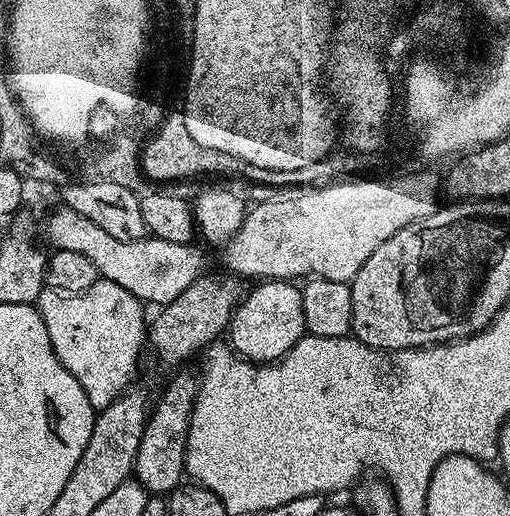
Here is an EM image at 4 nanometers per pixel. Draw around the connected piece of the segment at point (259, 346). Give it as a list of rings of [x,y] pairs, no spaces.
[[[284,280],[261,281],[241,299],[228,327],[228,340],[237,355],[253,363],[272,363],[283,357],[307,333],[302,290],[296,286]]]

